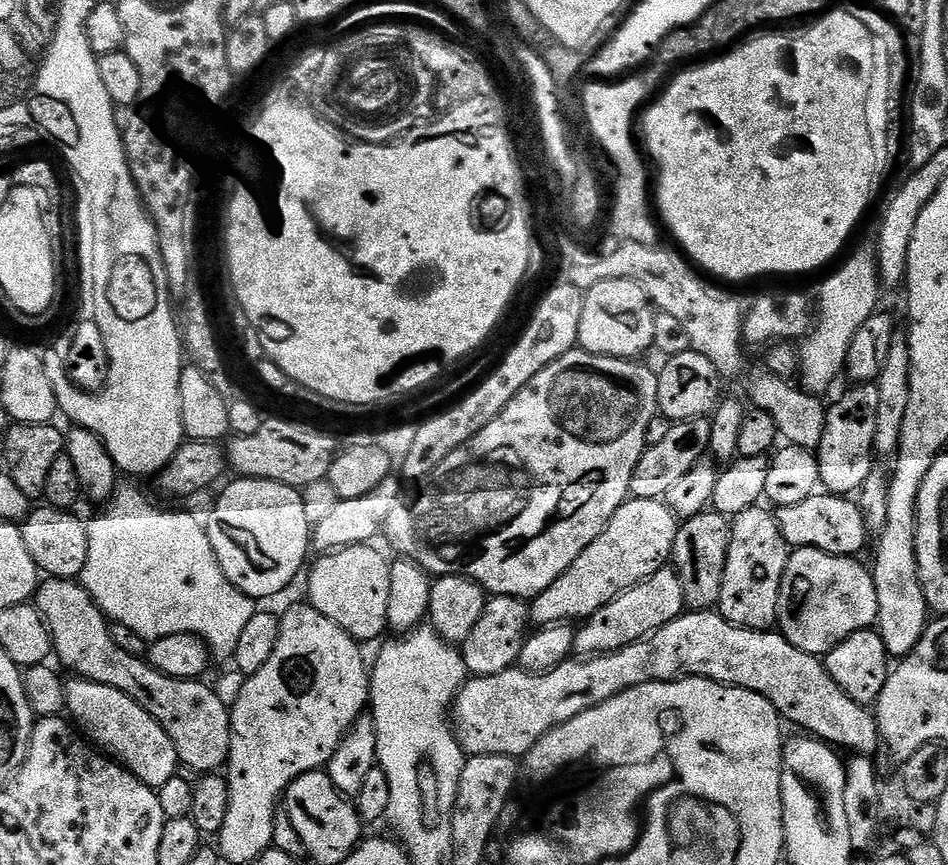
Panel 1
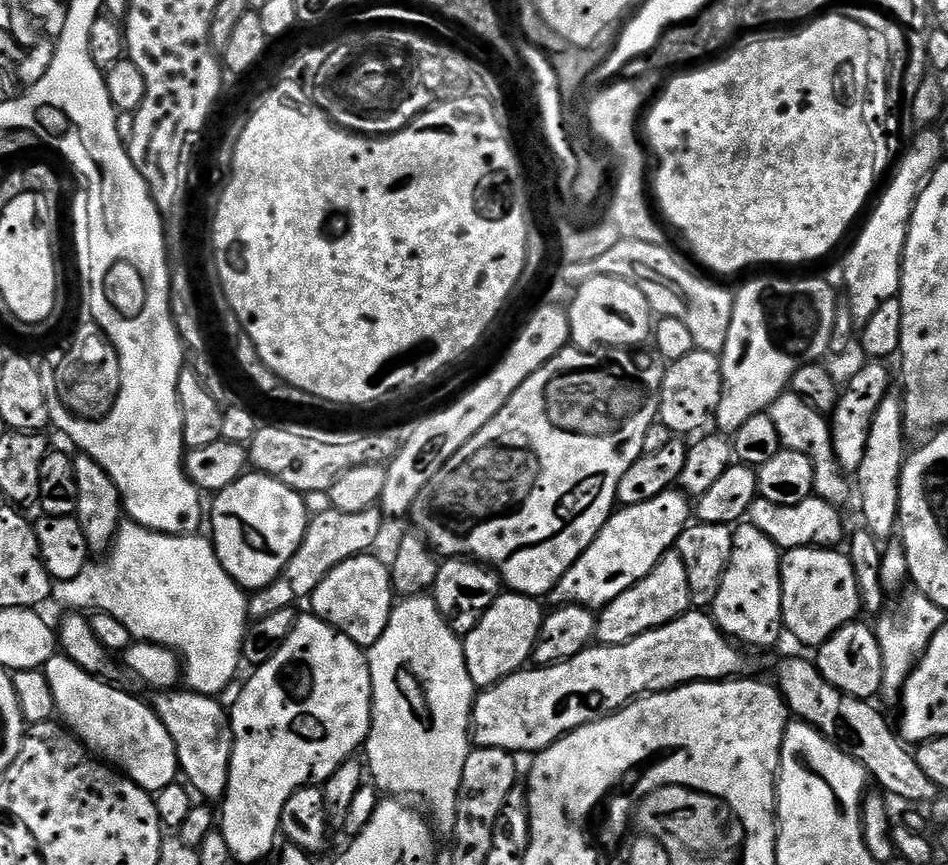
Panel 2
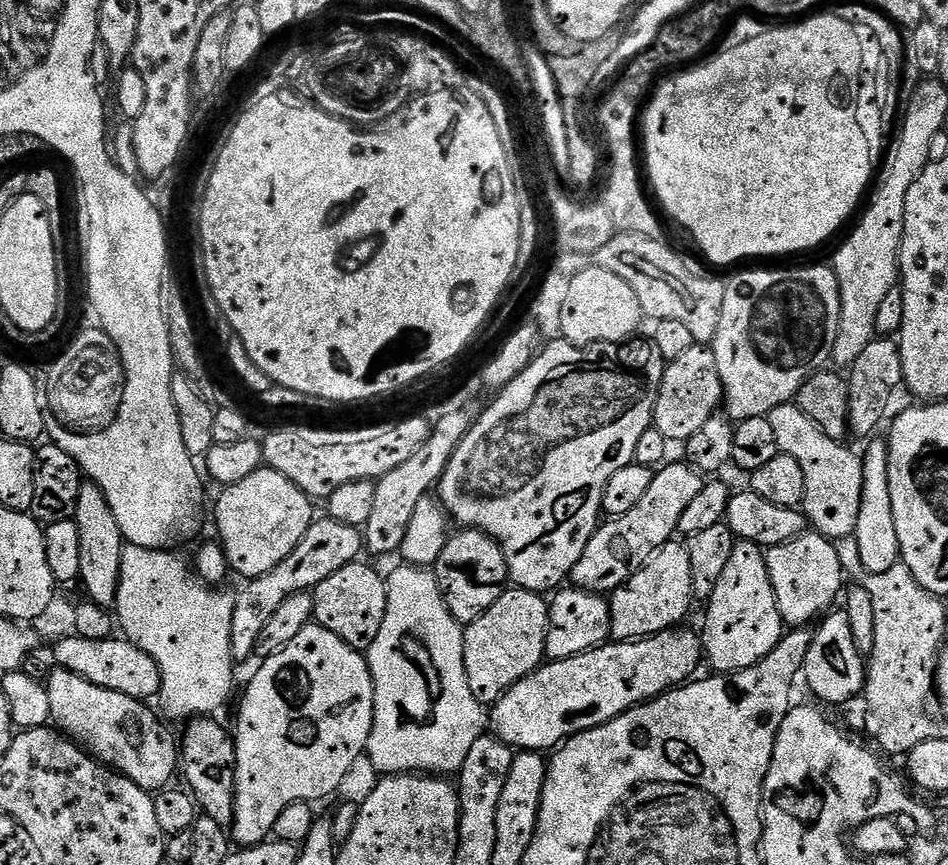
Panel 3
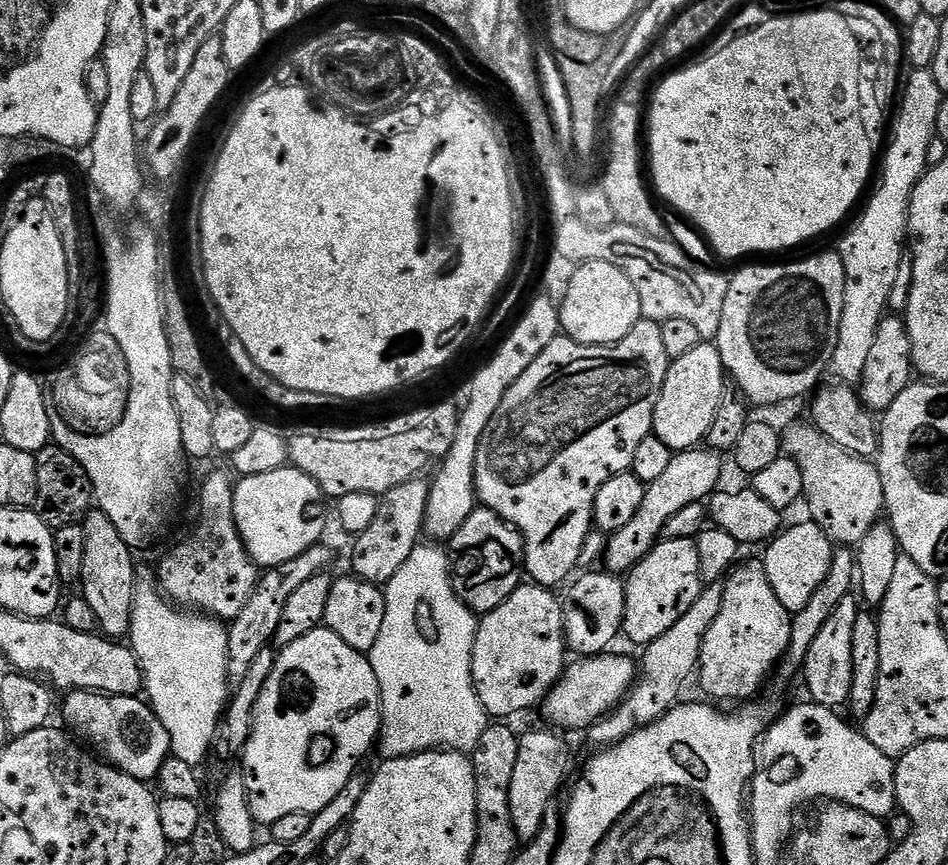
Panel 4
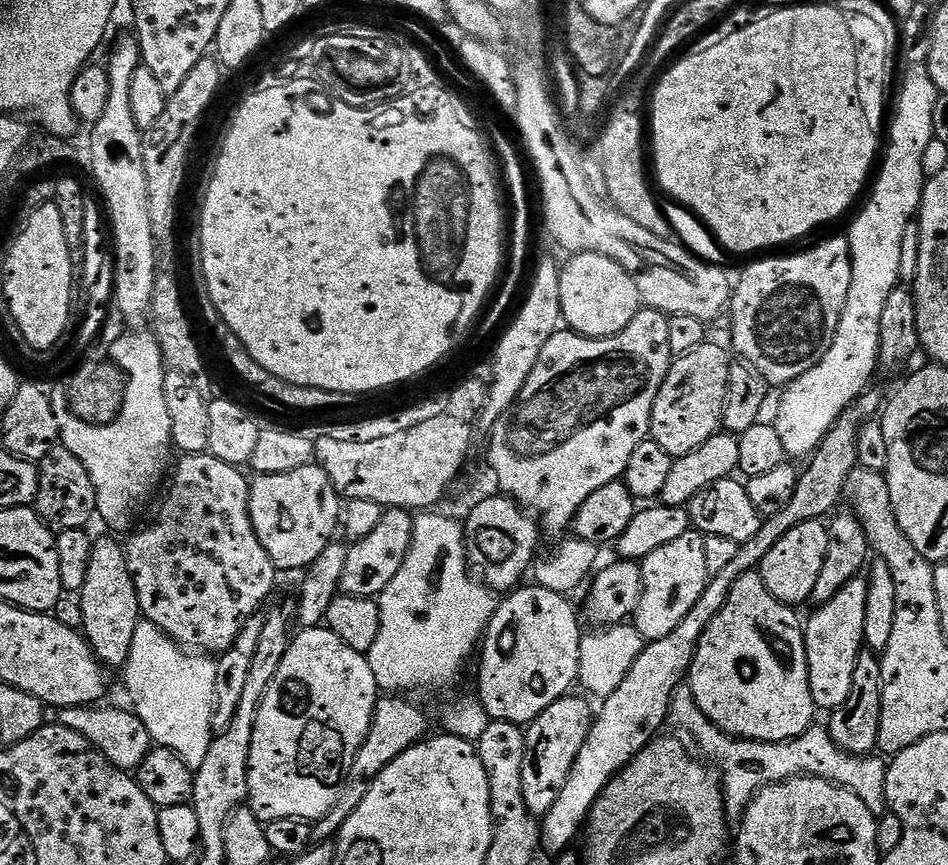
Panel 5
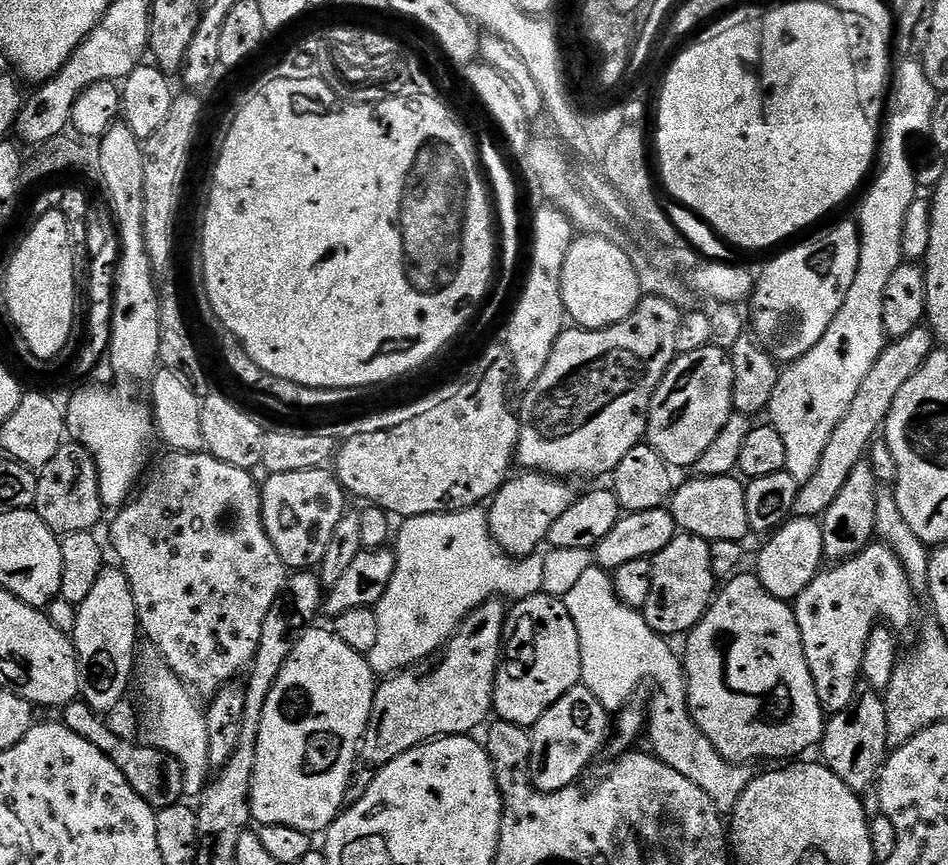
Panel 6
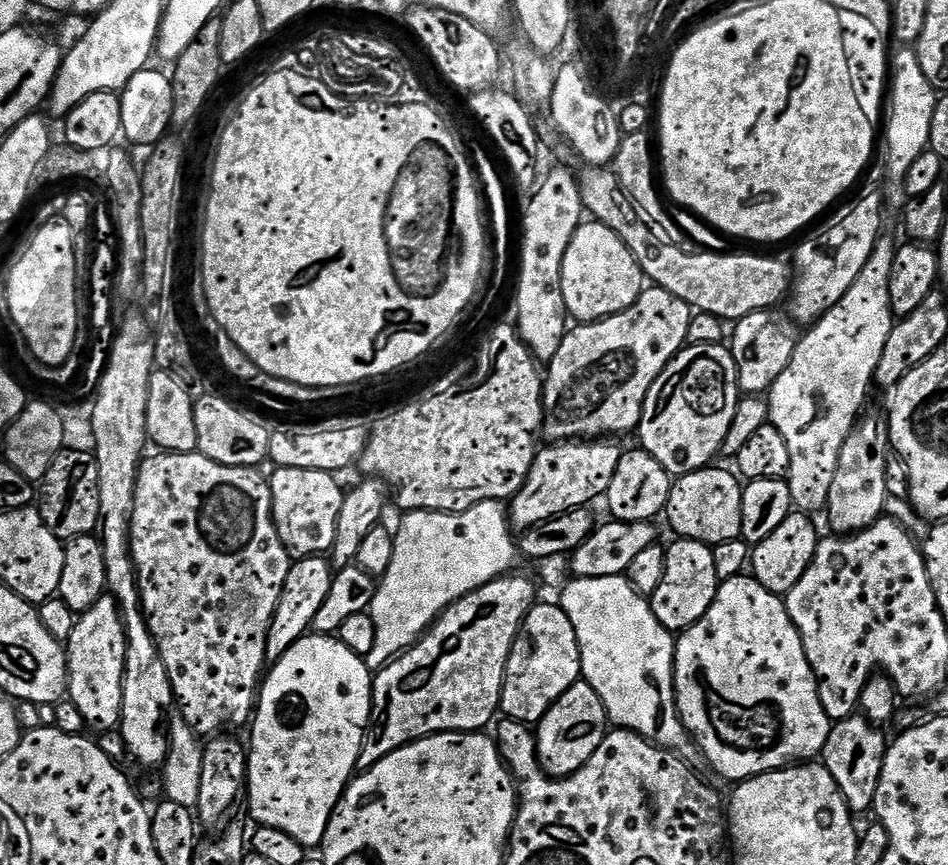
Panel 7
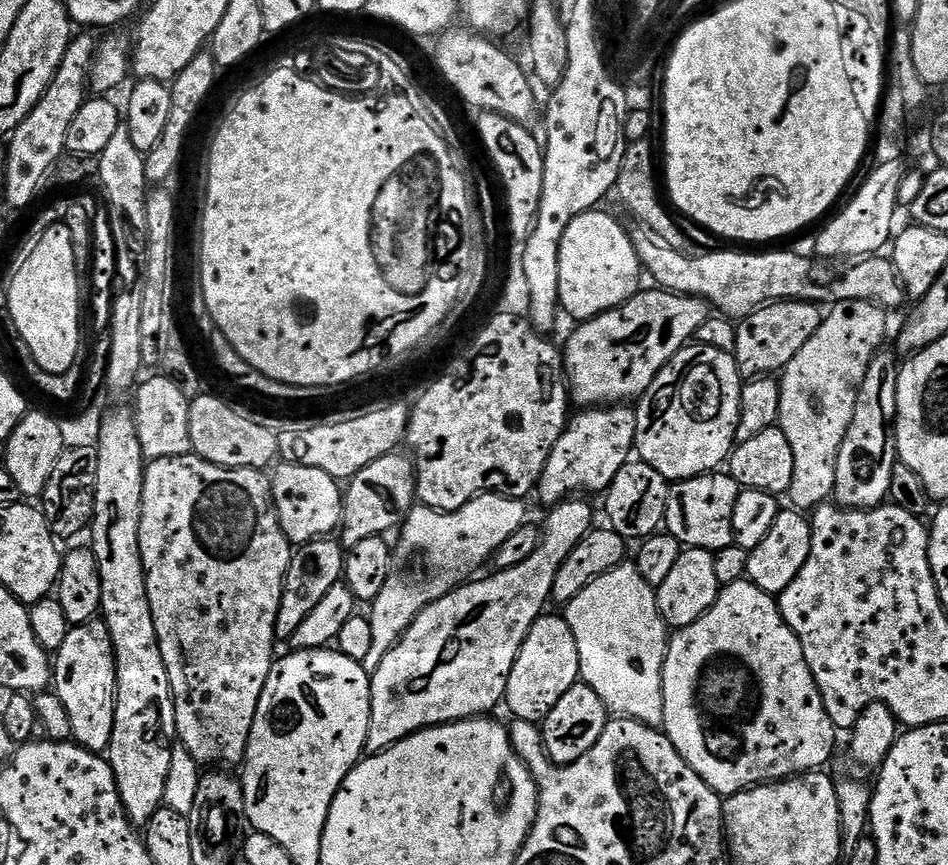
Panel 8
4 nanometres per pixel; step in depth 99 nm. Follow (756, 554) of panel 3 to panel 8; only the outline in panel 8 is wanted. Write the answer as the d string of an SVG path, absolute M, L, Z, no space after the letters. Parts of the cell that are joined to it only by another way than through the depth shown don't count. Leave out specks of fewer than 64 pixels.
M747 578L740 579L733 584L723 585L714 606L710 606L710 610L702 614L698 622L671 633L662 670L662 710L664 711L662 731L670 738L674 750L682 754L690 770L694 770L694 774L698 774L698 778L702 778L702 782L706 782L706 786L714 789L721 798L733 796L762 784L771 784L823 769L824 763L831 758L832 751L836 748L838 729L834 727L826 714L822 694L810 674L810 666L806 666L806 658L802 654L802 646L794 630L790 630L790 626L784 621L784 615L780 612L779 603L774 599L773 593L763 592L759 586Z

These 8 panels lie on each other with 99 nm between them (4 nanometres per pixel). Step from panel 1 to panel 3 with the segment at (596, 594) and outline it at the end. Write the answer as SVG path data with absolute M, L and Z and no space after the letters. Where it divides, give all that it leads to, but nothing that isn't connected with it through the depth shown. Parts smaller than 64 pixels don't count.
M668 462L653 475L650 490L646 490L642 502L627 514L605 519L590 538L582 558L574 566L570 580L583 592L611 594L631 578L642 565L677 535L680 519L686 506L704 489L706 480L701 473L687 463Z

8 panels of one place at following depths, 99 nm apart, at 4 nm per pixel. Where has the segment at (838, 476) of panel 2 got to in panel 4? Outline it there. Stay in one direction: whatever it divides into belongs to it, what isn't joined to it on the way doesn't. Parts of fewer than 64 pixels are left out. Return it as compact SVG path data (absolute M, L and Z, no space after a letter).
M811 423L792 424L782 432L782 448L787 455L798 462L802 470L804 483L803 499L808 500L808 512L811 523L816 524L827 535L829 540L840 546L856 546L866 534L885 515L884 491L882 478L878 474L872 460L863 460L860 456L842 450L834 442L830 442Z

